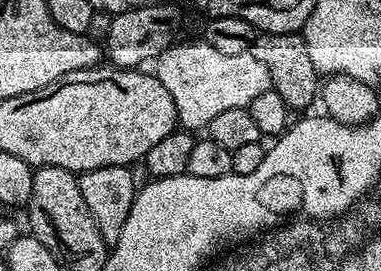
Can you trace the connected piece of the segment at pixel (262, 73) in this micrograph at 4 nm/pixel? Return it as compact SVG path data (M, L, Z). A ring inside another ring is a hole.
M177 42L154 60L154 74L166 85L170 97L174 97L176 118L181 128L193 133L206 129L218 113L225 109L248 107L254 97L272 90L272 81L266 65L251 53L218 53L209 43Z

